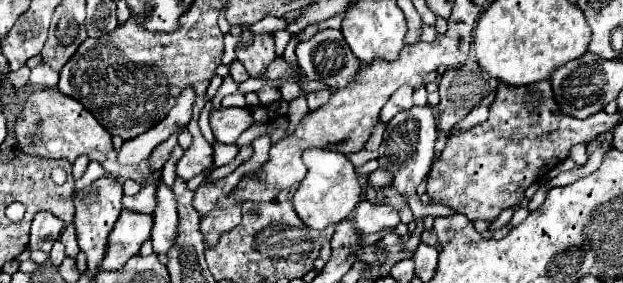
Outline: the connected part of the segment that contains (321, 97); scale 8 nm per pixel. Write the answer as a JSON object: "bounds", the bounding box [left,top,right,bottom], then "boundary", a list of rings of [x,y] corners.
{"bounds":[305,88,331,112],"boundary":[[[325,88],[325,90],[319,90],[319,92],[309,92],[305,98],[307,98],[307,104],[309,104],[309,110],[313,112],[313,110],[321,108],[331,98],[331,90]]]}

